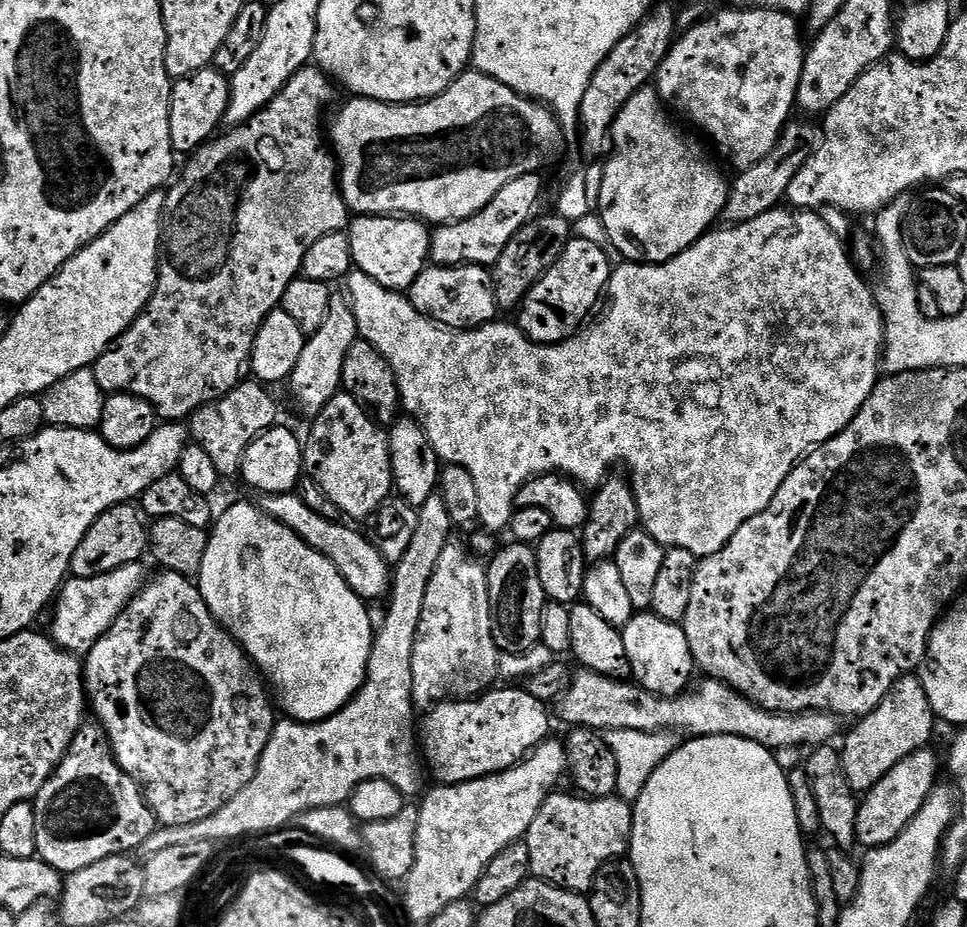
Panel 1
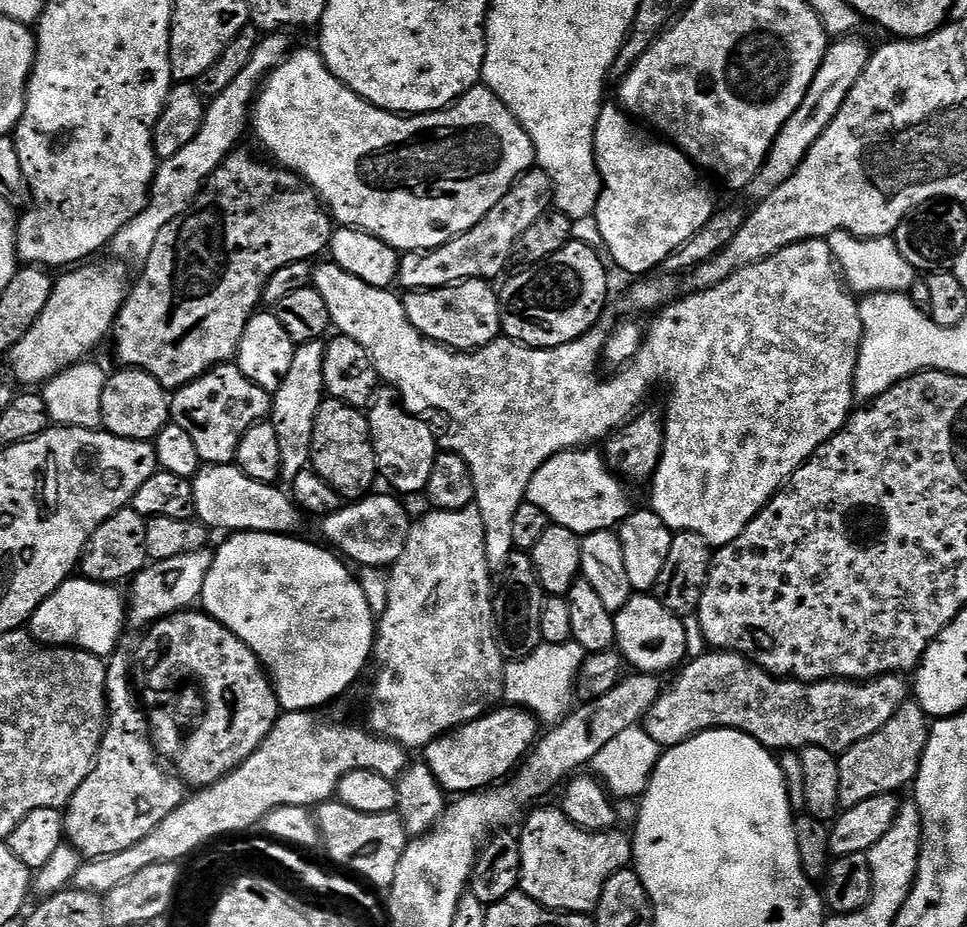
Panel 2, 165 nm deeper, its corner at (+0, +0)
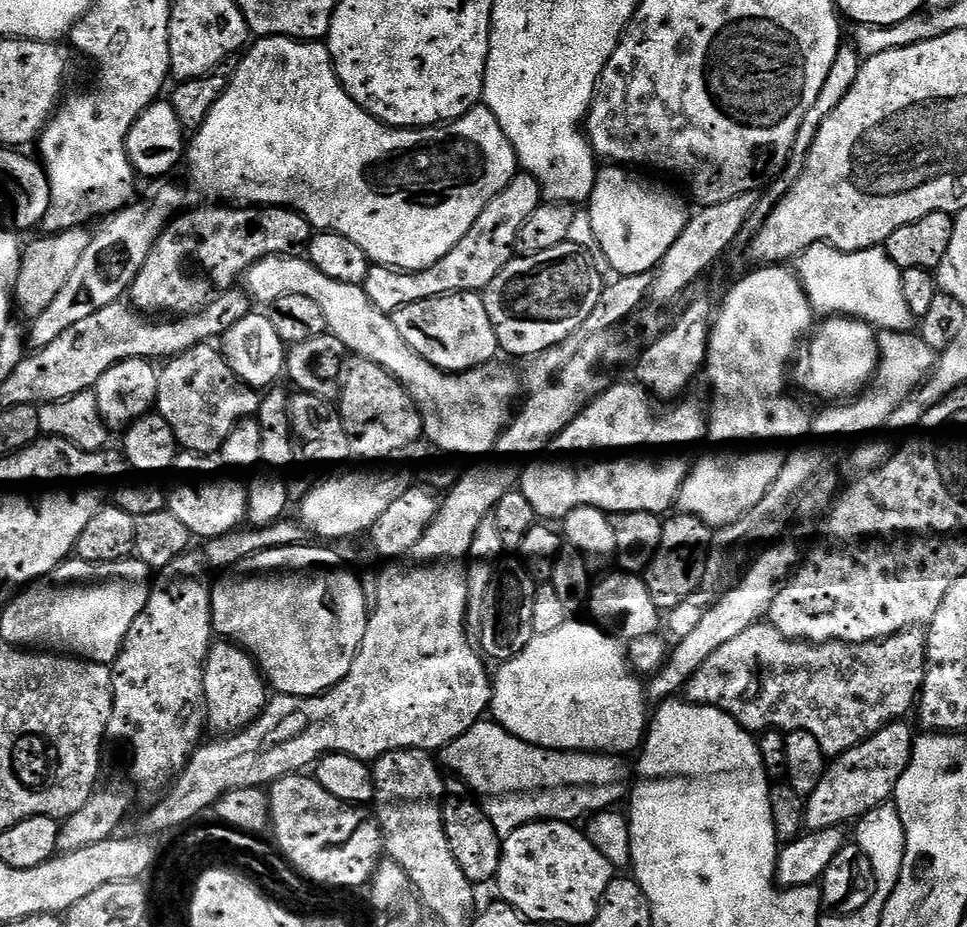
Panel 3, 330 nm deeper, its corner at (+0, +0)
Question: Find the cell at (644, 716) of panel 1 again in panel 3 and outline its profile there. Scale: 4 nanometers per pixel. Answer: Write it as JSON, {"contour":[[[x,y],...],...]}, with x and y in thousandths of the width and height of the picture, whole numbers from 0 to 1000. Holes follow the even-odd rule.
{"contour":[[[796,671],[776,675],[763,688],[751,693],[726,716],[722,727],[709,739],[709,751],[717,759],[740,764],[778,792],[804,789],[837,790],[846,796],[853,817],[863,818],[886,807],[915,783],[944,767],[960,721],[960,683],[954,676],[938,677],[919,690],[896,695],[876,695],[859,690],[857,695],[838,695],[813,688]]]}

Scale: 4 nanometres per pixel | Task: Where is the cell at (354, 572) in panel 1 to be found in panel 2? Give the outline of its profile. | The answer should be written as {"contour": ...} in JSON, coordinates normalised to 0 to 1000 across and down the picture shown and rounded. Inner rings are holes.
{"contour":[[[216,501],[208,504],[207,508],[199,515],[199,529],[201,531],[202,560],[212,565],[217,572],[233,570],[233,575],[241,574],[287,574],[302,576],[310,565],[312,553],[307,548],[297,530],[294,531],[285,522],[272,522],[254,512],[249,505],[240,501]]]}

